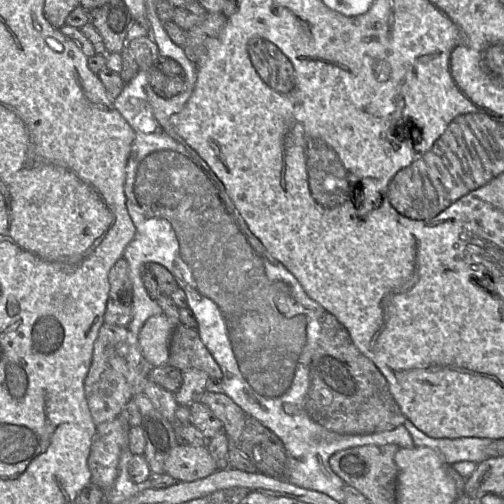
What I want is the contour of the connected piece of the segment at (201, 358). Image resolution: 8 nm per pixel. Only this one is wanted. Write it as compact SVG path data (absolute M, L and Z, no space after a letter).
M176 325L169 348L168 364L178 369L198 369L211 377L222 378L219 364L202 342L197 329Z

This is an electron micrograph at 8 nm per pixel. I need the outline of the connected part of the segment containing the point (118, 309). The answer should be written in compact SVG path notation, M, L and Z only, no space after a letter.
M124 258L110 269L108 280L110 290L104 322L127 328L132 320L133 285L129 277L129 265Z

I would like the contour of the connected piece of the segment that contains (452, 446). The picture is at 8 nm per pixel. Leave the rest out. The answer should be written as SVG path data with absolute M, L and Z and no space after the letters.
M406 418L404 425L412 436L415 446L429 447L437 451L450 465L461 461L473 461L478 464L487 459L496 458L487 456L487 448L495 439L478 437L432 438L419 430L408 418Z

